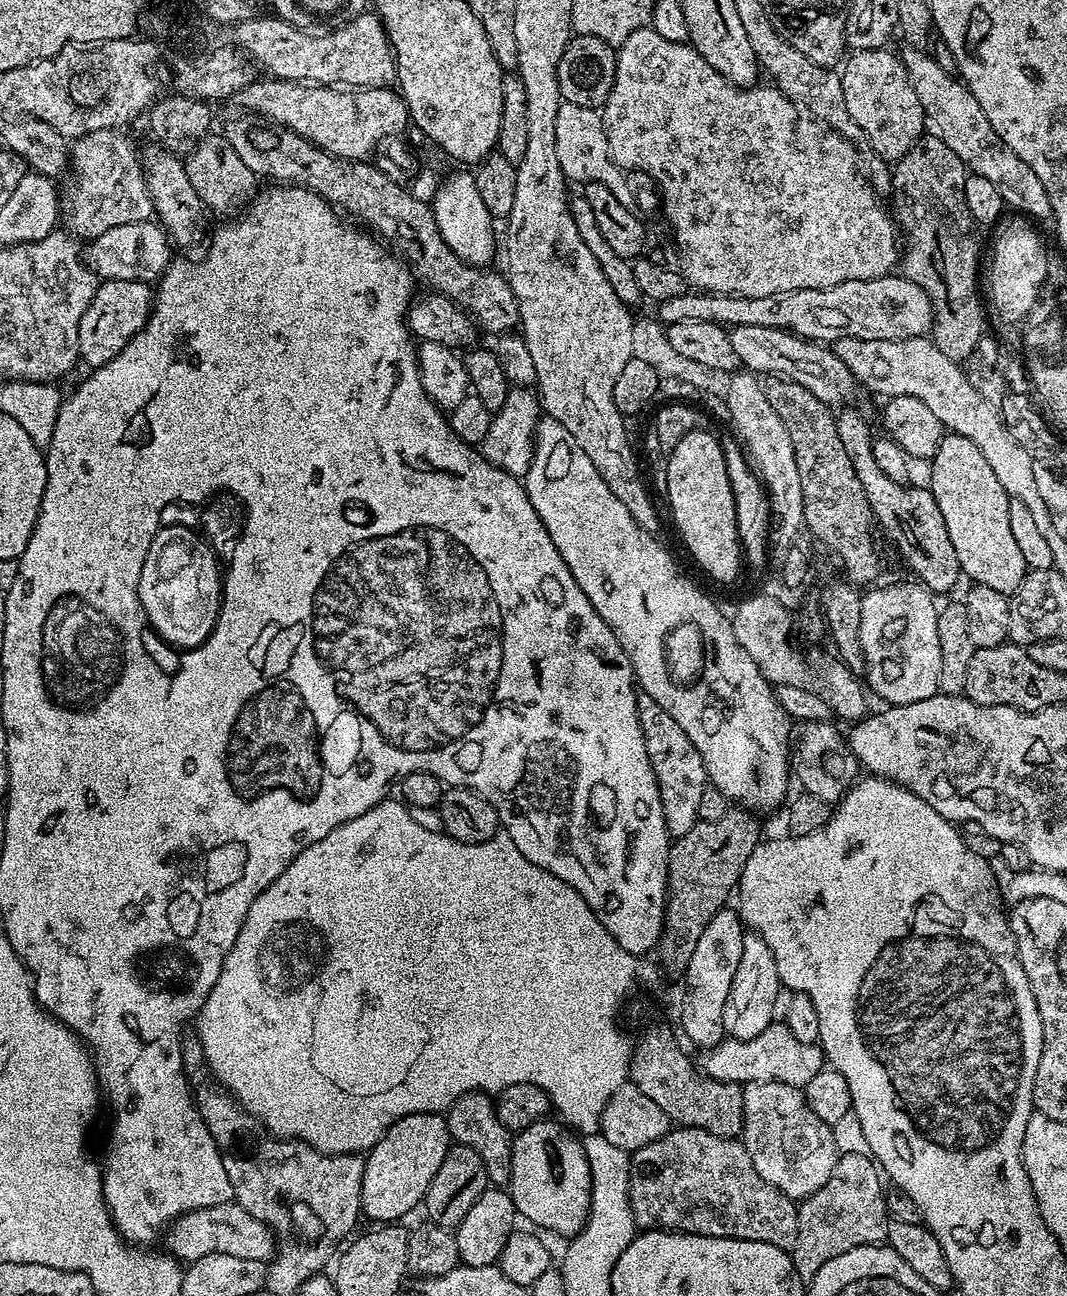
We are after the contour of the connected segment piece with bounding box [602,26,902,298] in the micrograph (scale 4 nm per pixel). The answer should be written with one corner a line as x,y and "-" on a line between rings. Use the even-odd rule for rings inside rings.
651,26
634,30
634,34
626,38
626,42
618,45
614,86
610,90
608,101
602,106
608,155
619,168
632,174
643,174
655,184
662,201
662,212
664,208
664,220
680,247
678,268
692,268
692,280
696,280
696,276
704,276
704,280
700,280
700,285
704,284
704,287
699,291
750,298
766,298
764,292
772,293
772,276
776,276
776,248
780,248
780,256
784,256
784,260
788,260
788,256
792,256
792,248
796,248
796,264
800,264
800,248
804,248
804,284
796,284
796,290
818,290
838,286
842,282
889,275
895,269
892,268
895,264
897,267
898,257
902,252
898,243
898,229
893,213
880,205
883,204
881,197
877,196
862,164
860,168
856,161
857,145
827,124
805,114
800,105
785,96
779,88
760,87
734,86
726,78
722,78
722,74
718,74
718,70
714,70
714,66
710,66
710,62
706,62
706,58
702,58
702,54
698,54
698,50
694,50
691,44
670,42
670,38
662,38
662,34
655,32
-
768,216
780,216
780,232
776,232
776,224
768,224
-
784,216
796,216
796,240
788,240

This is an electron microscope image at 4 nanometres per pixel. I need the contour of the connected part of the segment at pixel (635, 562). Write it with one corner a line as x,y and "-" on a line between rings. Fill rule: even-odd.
541,415
536,424
536,438
532,449
530,470
522,478
522,483
524,489
528,491
528,497
534,510
538,510
538,518
542,518
542,526
546,526
546,534
550,534
550,542
554,542
554,546
558,546
558,554
562,554
562,562
566,562
574,582
578,582
578,586
582,586
582,594
586,594
586,598
590,598
594,610
598,610
598,614
604,619
606,626
610,626
614,630
614,638
618,638
622,650
626,650
632,663
632,671
639,691
650,694
650,698
654,698
654,702
658,702
658,706
662,706
662,710
666,710
666,714
670,714
670,718
674,718
674,722
678,722
678,726
682,726
682,730
686,730
686,738
690,738
690,742
694,742
694,750
698,750
698,754
702,754
709,785
722,790
722,794
728,801
745,810
761,808
762,811
768,812
771,808
778,807
780,803
781,807
789,795
790,737
794,732
794,724
776,700
773,685
769,684
758,670
754,658
750,658
750,654
746,654
746,650
742,648
738,638
734,638
732,622
726,612
724,616
723,610
694,581
680,576
680,568
672,561
671,554
655,540
657,537
653,533
647,532
634,520
630,510
626,510
626,506
622,506
622,502
618,502
618,498
614,498
614,494
610,490
610,486
606,486
602,474
598,474
598,470
594,470
594,462
590,462
590,458
586,458
586,450
582,450
582,446
578,446
578,442
574,442
570,430
566,430
566,426
559,424
553,416

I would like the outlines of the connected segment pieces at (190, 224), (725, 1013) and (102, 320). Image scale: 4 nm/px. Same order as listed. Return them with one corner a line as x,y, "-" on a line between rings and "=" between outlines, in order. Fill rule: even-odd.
163,146
153,147
142,152
144,177
152,195
152,211
166,229
171,243
179,251
181,248
185,257
199,258
207,252
210,243
210,228
204,225
204,203
198,198
198,190
194,190
190,178
186,178
184,160
175,151
168,151
=
745,935
742,946
742,959
738,962
738,971
734,973
734,982
730,982
730,994
726,994
726,1006
722,1006
722,1026
725,1037
733,1040
749,1040
758,1038
766,1026
770,1026
777,1019
776,999
782,993
782,985
778,978
778,966
774,966
774,954
770,954
770,946
760,936
=
132,279
101,281
79,324
81,363
85,363
89,369
94,369
101,368
106,362
116,358
148,323
153,299
153,287
147,281

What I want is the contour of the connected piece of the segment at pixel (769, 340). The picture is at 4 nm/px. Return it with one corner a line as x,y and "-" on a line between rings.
738,326
729,331
728,337
730,346
734,346
737,361
749,372
772,372
768,374
798,382
798,386
806,386
810,394
822,398
822,402
829,406
847,405
856,396
858,385
846,362
842,362
842,358
838,358
835,351
823,343
803,340
793,332
766,326

